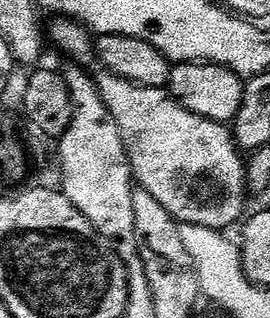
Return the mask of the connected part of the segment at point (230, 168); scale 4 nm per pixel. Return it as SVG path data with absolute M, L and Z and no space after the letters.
M105 69L99 73L95 75L96 87L106 108L110 108L110 116L114 116L114 124L118 124L122 144L128 153L128 163L132 165L132 176L139 189L150 192L150 196L154 196L154 200L158 200L158 204L162 204L162 208L166 208L166 212L170 212L181 224L194 224L224 232L229 229L227 226L234 225L236 221L239 223L246 214L244 197L249 196L250 189L246 158L237 146L231 129L225 123L206 120L182 108L167 89L139 86Z

